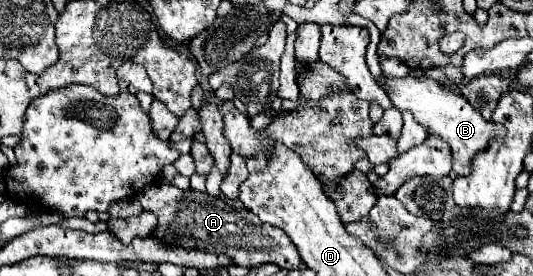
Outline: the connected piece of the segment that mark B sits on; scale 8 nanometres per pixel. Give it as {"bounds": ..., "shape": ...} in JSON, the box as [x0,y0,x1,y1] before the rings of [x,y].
{"bounds":[383,76,503,176],"shape":[[[413,76],[385,78],[383,88],[389,94],[395,108],[399,108],[401,112],[409,110],[419,124],[429,128],[429,134],[441,136],[451,146],[453,170],[459,176],[467,176],[471,172],[471,158],[475,158],[475,154],[487,150],[487,146],[493,140],[503,138],[503,126],[495,126],[495,122],[485,120],[475,108],[469,106],[469,102],[461,94],[455,94],[437,80],[413,78]]]}

